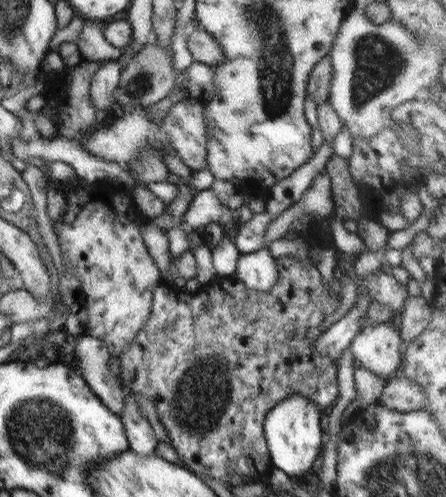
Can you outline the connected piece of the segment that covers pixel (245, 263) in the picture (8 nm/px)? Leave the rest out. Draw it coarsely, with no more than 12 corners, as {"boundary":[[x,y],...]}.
{"boundary":[[269,248],[240,254],[235,275],[254,292],[278,282]]}

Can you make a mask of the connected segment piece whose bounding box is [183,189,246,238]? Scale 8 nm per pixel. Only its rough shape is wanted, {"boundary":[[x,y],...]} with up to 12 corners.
{"boundary":[[212,189],[194,195],[183,221],[193,229],[216,222],[236,238],[241,208],[216,202]]}

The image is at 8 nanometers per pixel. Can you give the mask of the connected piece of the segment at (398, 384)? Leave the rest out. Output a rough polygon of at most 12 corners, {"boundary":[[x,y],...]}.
{"boundary":[[385,381],[380,406],[400,412],[422,409],[420,384]]}

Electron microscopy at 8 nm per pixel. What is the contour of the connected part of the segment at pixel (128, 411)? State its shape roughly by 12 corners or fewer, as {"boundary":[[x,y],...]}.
{"boundary":[[126,391],[121,420],[129,449],[156,455],[157,438],[136,396]]}

